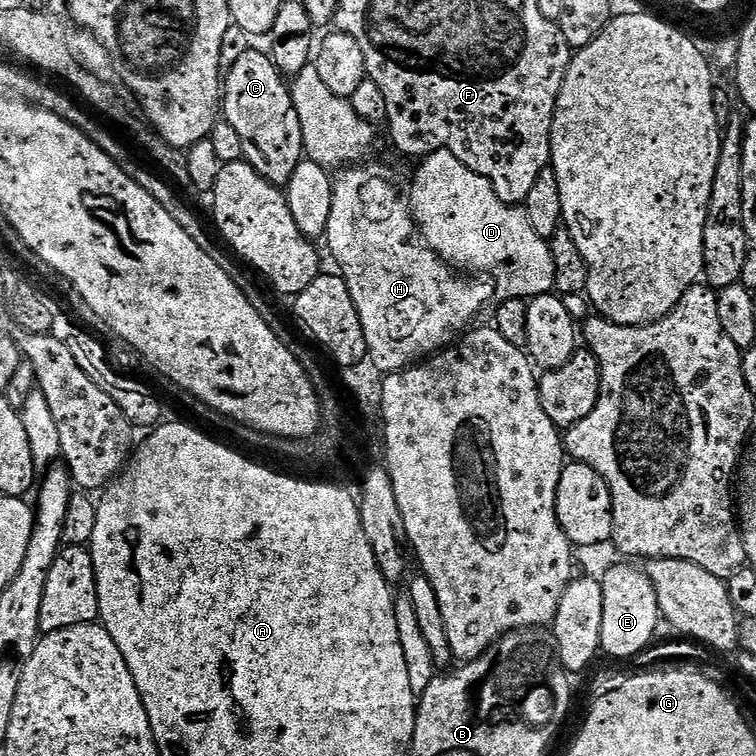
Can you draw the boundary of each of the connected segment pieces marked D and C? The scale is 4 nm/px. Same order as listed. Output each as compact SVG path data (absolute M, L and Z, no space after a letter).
M450 150L431 152L417 164L410 207L429 248L453 269L469 268L469 273L493 276L495 291L504 298L546 296L555 289L554 258L550 258L548 241L538 238L523 207L504 204L494 194L494 186L482 174L474 174L470 166L462 166Z
M244 52L232 64L232 69L227 69L222 80L222 116L234 130L243 138L249 149L256 148L256 152L265 160L265 164L259 165L262 178L266 178L276 187L285 187L290 174L294 174L295 168L305 159L304 139L302 138L302 122L298 118L298 110L292 105L292 94L285 77L276 69L271 55L264 52Z

